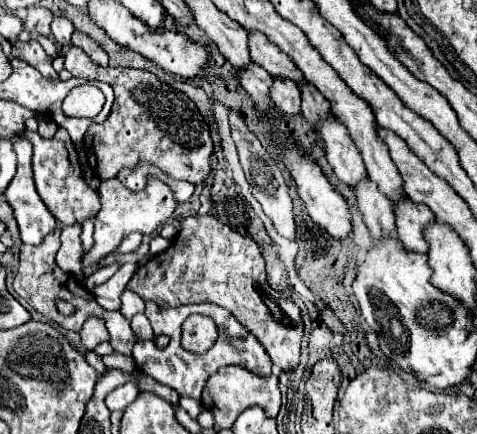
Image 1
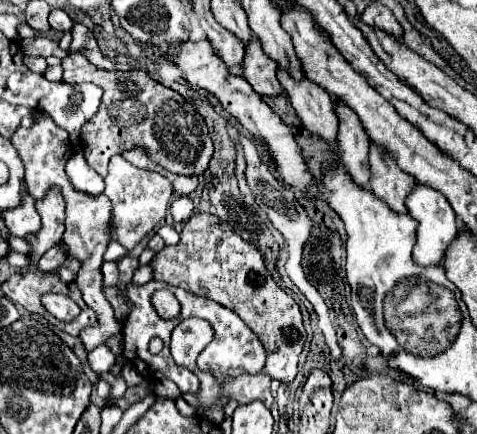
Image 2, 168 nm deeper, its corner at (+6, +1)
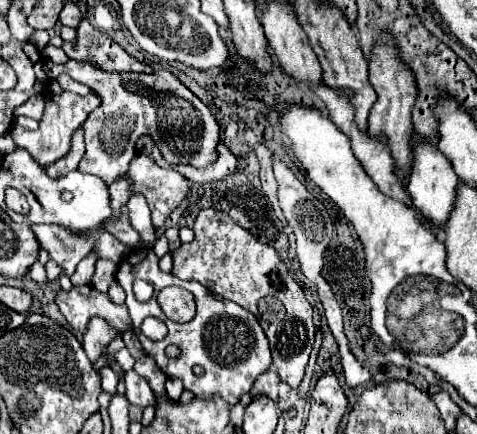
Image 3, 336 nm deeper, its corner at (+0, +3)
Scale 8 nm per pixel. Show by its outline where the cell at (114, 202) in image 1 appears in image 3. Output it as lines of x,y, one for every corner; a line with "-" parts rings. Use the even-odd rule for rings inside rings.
139,154
137,160
131,160
127,174
133,180
133,192
147,198
155,228
161,228
167,216
189,196
187,180
175,170
159,168
149,156

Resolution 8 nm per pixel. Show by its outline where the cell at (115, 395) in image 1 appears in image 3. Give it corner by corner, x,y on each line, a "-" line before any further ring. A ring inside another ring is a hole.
105,366
105,368
99,372
99,376
101,376
101,382
103,382
103,390
109,392
109,394
115,394
117,384
119,384
117,372
113,372
109,366

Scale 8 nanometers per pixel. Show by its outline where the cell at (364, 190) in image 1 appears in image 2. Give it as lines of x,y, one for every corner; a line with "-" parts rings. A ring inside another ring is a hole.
335,106
339,116
339,158
347,174
351,174
353,182
363,190
369,190
369,136
361,126
357,114
345,106

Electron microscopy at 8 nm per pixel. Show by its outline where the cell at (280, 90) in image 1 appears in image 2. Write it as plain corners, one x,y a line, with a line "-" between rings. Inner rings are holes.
253,38
245,50
247,54
245,54
245,64
241,74
253,86
253,90
259,96
285,94
285,90
281,90
281,82
277,82
277,64
269,56
265,56
259,40

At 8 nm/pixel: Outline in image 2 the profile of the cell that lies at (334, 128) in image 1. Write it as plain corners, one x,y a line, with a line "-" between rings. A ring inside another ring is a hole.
279,70
277,76
301,120
301,126
311,134
317,134
329,146
335,146
339,134
339,118
335,114
333,98
327,94
327,90
311,80
295,82
283,70

